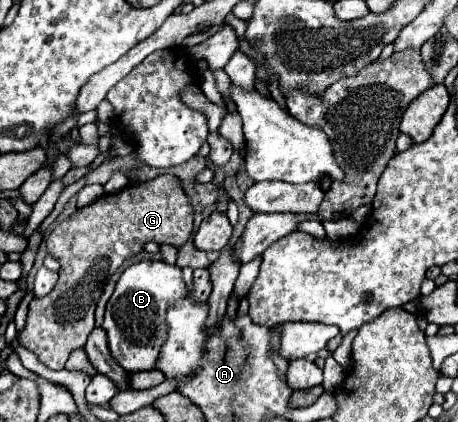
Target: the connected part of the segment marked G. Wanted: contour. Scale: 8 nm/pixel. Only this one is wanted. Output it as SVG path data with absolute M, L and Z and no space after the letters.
M172 174L156 176L148 182L134 182L114 194L104 194L88 206L78 208L62 220L46 238L46 248L60 262L60 278L44 298L34 298L28 308L28 322L18 332L16 342L38 356L50 370L62 370L70 352L86 344L94 328L96 302L102 296L108 276L124 260L140 254L148 242L184 246L194 236L192 202L182 184Z

